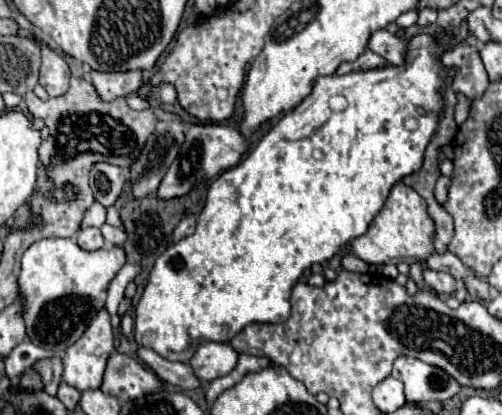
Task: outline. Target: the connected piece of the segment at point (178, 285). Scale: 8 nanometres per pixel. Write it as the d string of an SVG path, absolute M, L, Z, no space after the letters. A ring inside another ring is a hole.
M419 34L415 38L409 40L409 54L405 60L405 66L385 66L385 68L375 68L375 70L365 70L365 72L351 72L345 76L321 76L317 78L311 94L297 104L293 110L289 110L265 136L263 140L257 144L257 148L253 152L249 152L249 156L239 162L237 166L225 170L211 186L207 192L207 202L205 208L201 210L201 214L197 216L197 228L193 236L185 236L179 242L171 244L155 262L149 282L143 290L143 296L137 304L135 310L135 324L133 324L133 334L135 334L135 342L137 346L143 348L151 348L155 350L159 356L173 360L173 362L189 362L193 358L193 348L201 344L201 340L213 340L213 342L229 342L243 326L253 324L253 322L265 322L265 324L277 324L277 322L285 322L289 318L289 298L291 298L291 290L297 284L297 280L301 278L301 274L311 268L313 264L323 264L327 260L331 260L345 244L349 244L351 240L359 238L361 234L367 232L369 222L379 214L379 210L383 208L391 188L403 180L405 176L417 172L423 164L423 154L427 144L431 142L435 130L437 130L437 116L439 110L443 106L443 76L441 76L441 64L439 64L439 56L441 56L443 48L437 46L435 38L429 34ZM333 94L343 94L347 98L347 108L337 114L329 108L329 98Z

